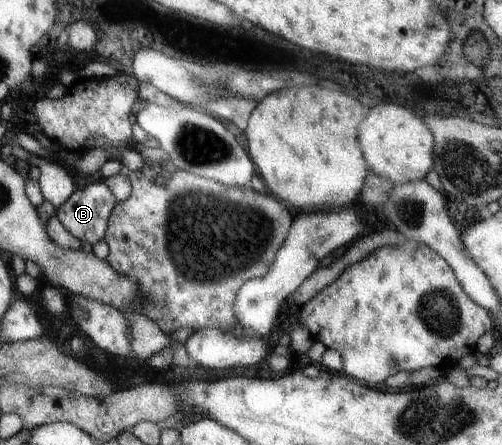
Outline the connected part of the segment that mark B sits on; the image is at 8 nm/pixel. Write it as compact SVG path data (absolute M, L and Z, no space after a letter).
M102 181L94 182L82 190L74 189L55 215L70 235L93 246L103 239L115 202Z

